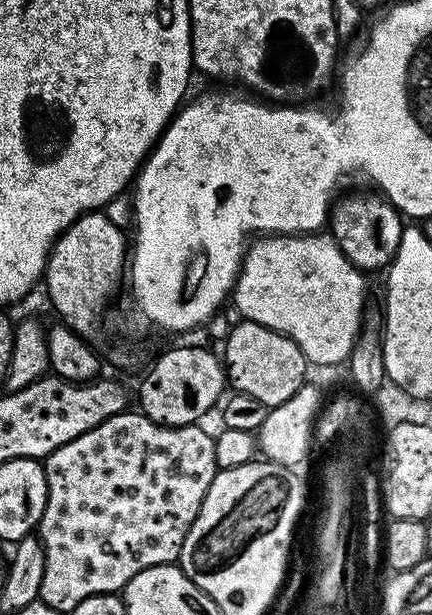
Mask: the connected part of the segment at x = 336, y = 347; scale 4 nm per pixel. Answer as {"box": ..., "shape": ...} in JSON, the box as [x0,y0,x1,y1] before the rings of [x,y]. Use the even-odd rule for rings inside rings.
{"box":[233,233,368,367],"shape":[[[275,233],[270,237],[259,237],[259,239],[250,244],[246,248],[243,266],[239,269],[239,278],[235,281],[235,289],[233,292],[233,303],[235,299],[235,307],[240,311],[244,320],[256,323],[257,325],[265,325],[269,329],[273,329],[277,333],[287,335],[301,349],[301,353],[306,357],[308,364],[319,367],[331,367],[334,363],[346,364],[351,358],[351,351],[355,347],[355,341],[359,337],[359,332],[363,326],[363,312],[367,299],[367,279],[368,276],[359,268],[354,267],[350,261],[343,255],[343,251],[339,248],[339,244],[334,238],[328,237],[323,233],[296,233],[287,235],[284,233]]]}

